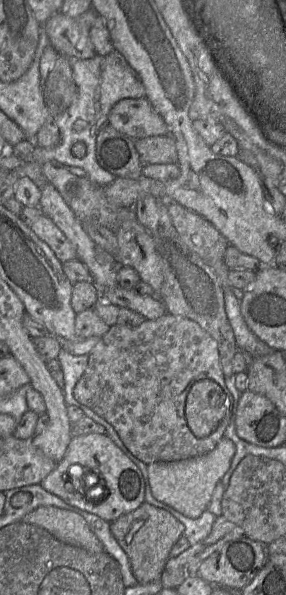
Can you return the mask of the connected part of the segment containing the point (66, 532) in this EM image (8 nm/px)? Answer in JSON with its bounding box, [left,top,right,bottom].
[22,506,104,553]

